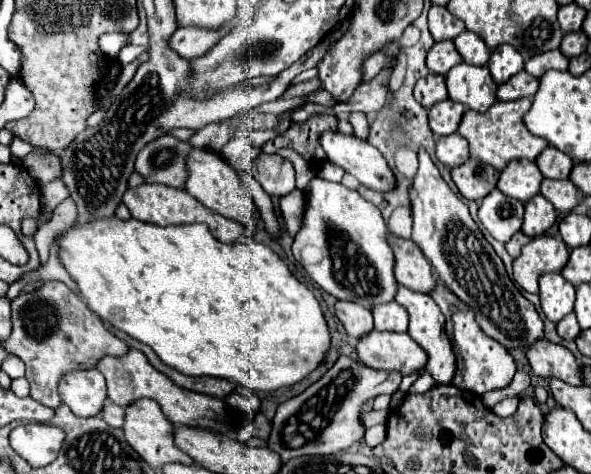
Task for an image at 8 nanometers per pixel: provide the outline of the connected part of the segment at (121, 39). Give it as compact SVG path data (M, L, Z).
M106 33L106 35L100 37L100 49L112 59L116 59L120 49L126 47L126 45L130 45L128 33Z

